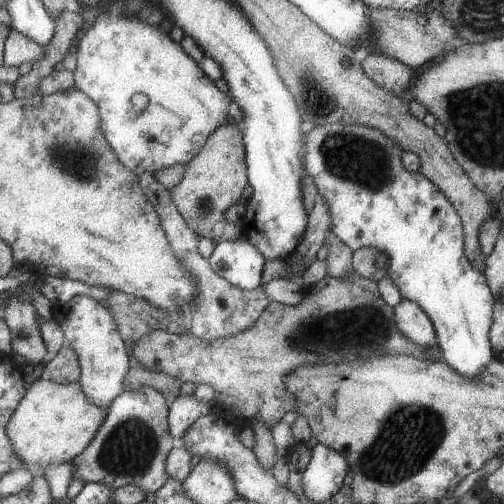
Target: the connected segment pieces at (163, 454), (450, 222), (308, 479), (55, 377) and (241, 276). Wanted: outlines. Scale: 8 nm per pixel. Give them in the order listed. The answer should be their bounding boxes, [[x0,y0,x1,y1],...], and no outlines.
[[73,386,174,499],[304,123,494,378],[302,444,347,502],[43,343,82,384],[207,231,266,290]]

